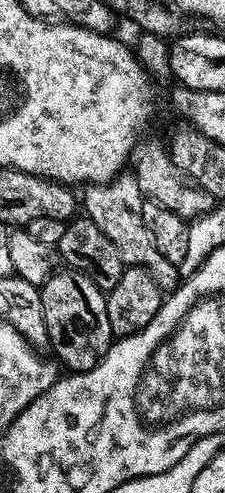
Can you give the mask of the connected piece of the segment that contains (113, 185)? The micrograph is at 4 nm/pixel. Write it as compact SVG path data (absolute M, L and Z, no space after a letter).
M121 173L114 179L109 179L106 183L93 183L85 186L82 191L82 211L87 218L94 221L94 225L98 225L98 229L102 229L102 233L106 233L106 237L110 237L110 241L114 244L114 249L118 249L118 257L122 257L125 265L130 267L144 267L154 277L154 281L158 281L161 292L171 293L176 290L181 282L182 276L178 267L166 261L155 245L154 237L150 230L146 229L143 220L143 205L146 202L144 194L138 189L138 181L135 174Z

